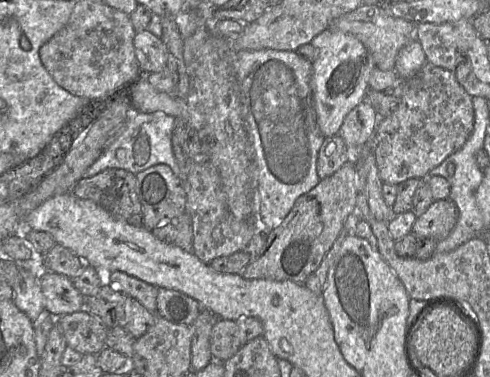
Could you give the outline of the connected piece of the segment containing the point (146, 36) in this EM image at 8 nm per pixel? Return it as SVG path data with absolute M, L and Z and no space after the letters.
M150 31L135 32L135 55L142 72L160 72L167 66L167 51L162 38Z

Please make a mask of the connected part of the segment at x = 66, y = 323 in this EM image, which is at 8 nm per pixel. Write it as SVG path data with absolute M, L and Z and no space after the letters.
M83 309L56 319L67 346L78 353L97 355L106 347L109 328L99 317Z

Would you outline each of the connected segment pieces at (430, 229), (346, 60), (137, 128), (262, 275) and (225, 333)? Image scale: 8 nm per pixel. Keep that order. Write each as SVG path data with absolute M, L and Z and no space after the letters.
M450 198L435 200L425 213L416 218L411 233L416 238L441 241L452 232L458 219L459 209Z
M332 26L315 36L311 43L315 48L311 78L313 106L322 135L331 137L338 135L346 115L365 99L375 64L361 41Z
M134 111L118 137L87 169L85 177L91 177L112 168L124 169L136 175L157 164L169 166L173 173L180 177L181 171L175 160L171 142L174 125L175 117L168 115L164 111Z
M347 162L296 200L283 222L267 233L264 247L241 275L246 279L289 280L304 285L342 234L345 221L356 210L356 200L355 165Z
M218 317L211 332L212 356L226 361L234 356L241 347L237 322Z

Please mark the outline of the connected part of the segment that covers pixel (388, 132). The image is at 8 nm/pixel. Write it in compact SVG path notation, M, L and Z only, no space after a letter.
M427 62L401 83L398 108L390 116L380 118L374 135L374 155L380 178L383 183L392 185L411 178L426 180L431 170L465 145L474 129L473 97L465 91L452 71Z

